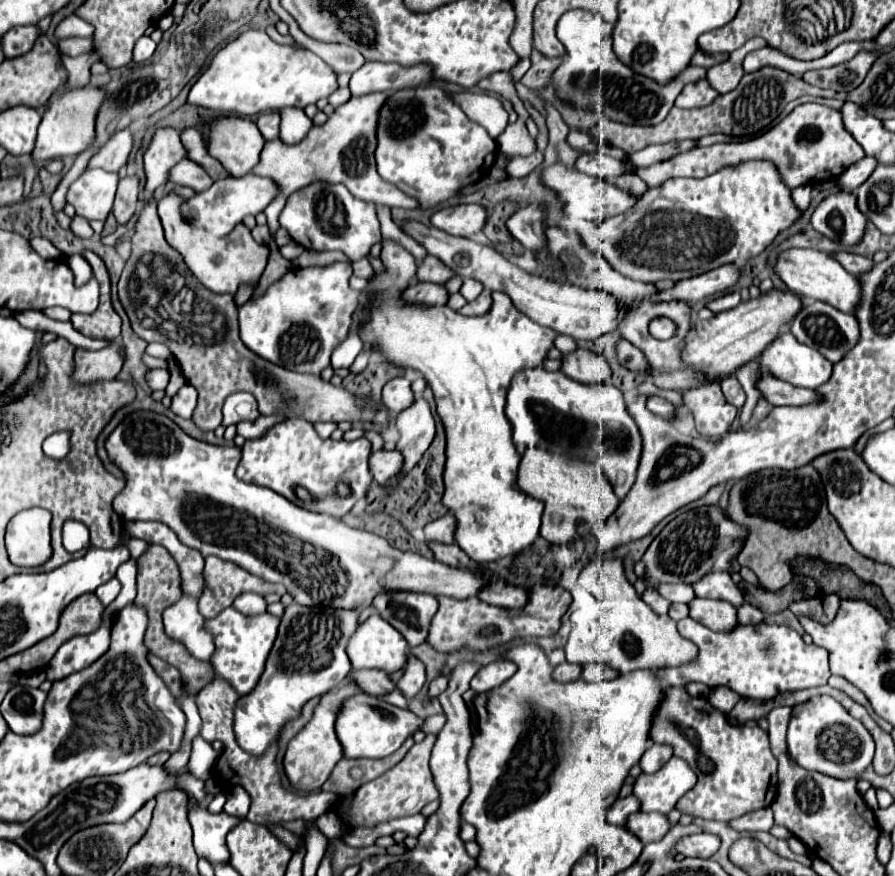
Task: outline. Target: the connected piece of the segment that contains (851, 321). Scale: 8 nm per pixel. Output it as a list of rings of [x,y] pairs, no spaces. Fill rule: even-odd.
[[[812,303],[812,305],[802,307],[802,309],[798,311],[798,315],[794,317],[790,331],[792,331],[792,335],[794,335],[800,343],[804,343],[804,345],[820,351],[820,353],[822,353],[826,359],[830,359],[832,363],[842,361],[844,355],[846,355],[850,349],[854,349],[854,345],[856,345],[858,339],[860,339],[860,329],[858,329],[856,317],[852,317],[852,315],[842,315],[842,311],[834,311],[834,307],[830,307],[828,303]]]

